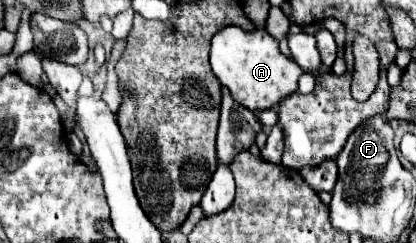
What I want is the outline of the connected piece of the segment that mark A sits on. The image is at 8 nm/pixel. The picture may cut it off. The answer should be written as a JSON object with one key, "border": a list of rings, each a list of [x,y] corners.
{"border":[[[240,26],[222,28],[212,38],[210,66],[222,86],[230,90],[232,98],[252,112],[278,106],[286,96],[298,90],[298,78],[304,74],[292,58],[286,58],[278,50],[278,42],[264,28],[256,28],[252,32],[246,32]]]}

